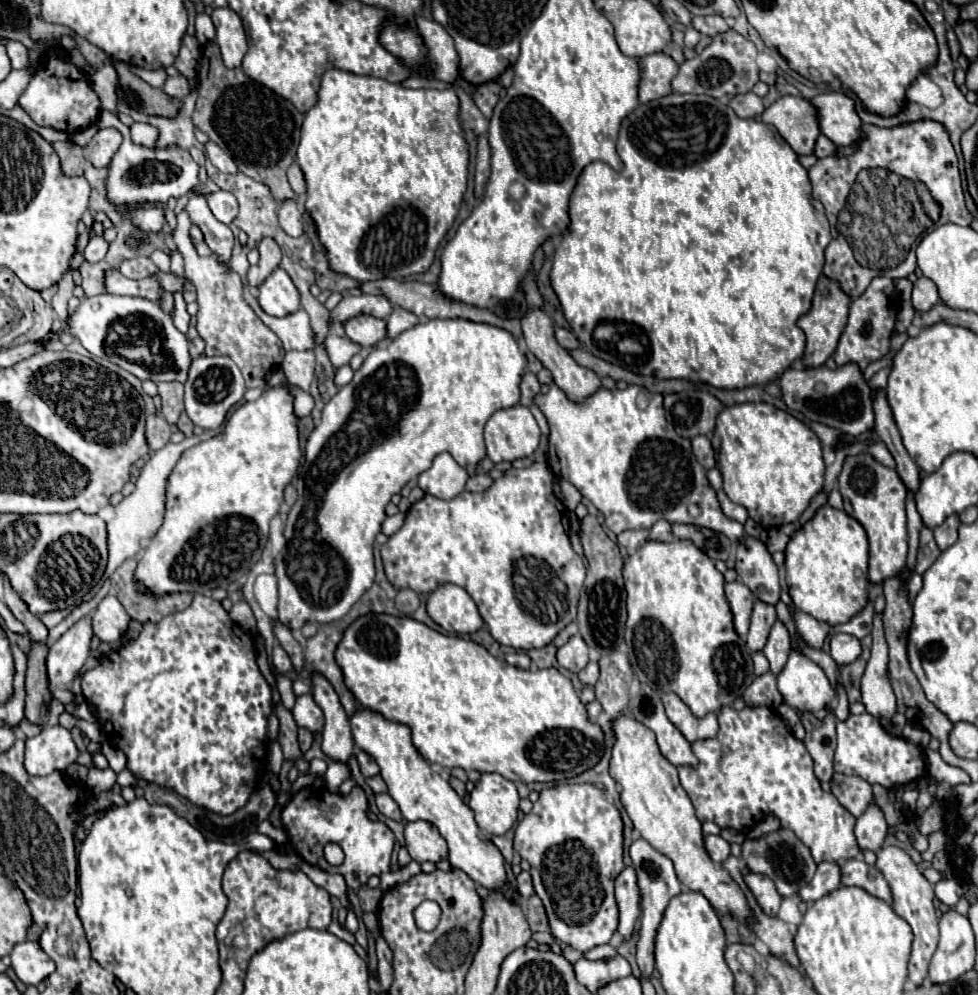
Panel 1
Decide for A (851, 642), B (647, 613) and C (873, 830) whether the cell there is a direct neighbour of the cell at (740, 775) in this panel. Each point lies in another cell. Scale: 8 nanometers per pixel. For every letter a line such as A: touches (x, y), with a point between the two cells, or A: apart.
A: apart
B: touches (723, 706)
C: touches (855, 836)

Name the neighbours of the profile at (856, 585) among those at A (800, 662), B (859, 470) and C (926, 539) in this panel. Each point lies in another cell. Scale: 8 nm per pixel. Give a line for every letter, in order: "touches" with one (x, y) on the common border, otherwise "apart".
A: apart
B: touches (867, 541)
C: apart

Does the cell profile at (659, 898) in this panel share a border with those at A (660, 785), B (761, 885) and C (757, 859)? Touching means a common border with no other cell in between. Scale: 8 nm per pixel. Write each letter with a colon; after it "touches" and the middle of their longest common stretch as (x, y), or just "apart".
A: touches (664, 856)
B: apart
C: apart

